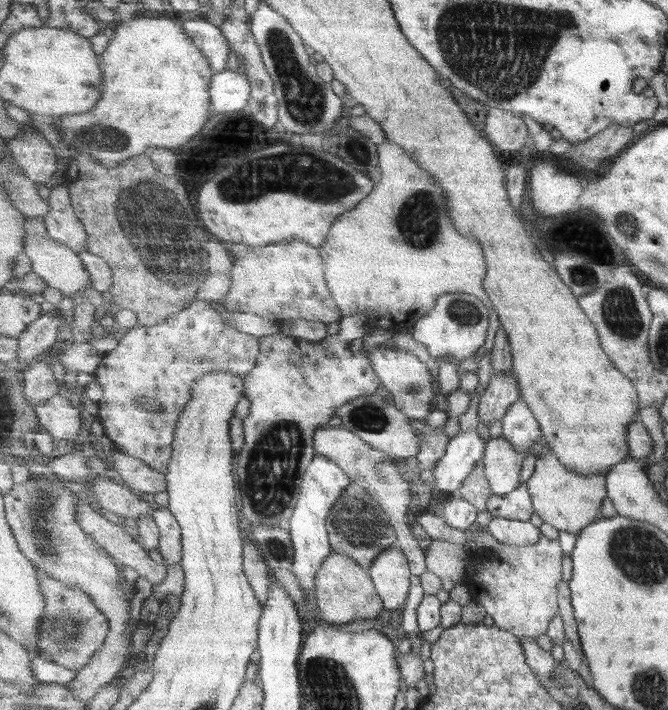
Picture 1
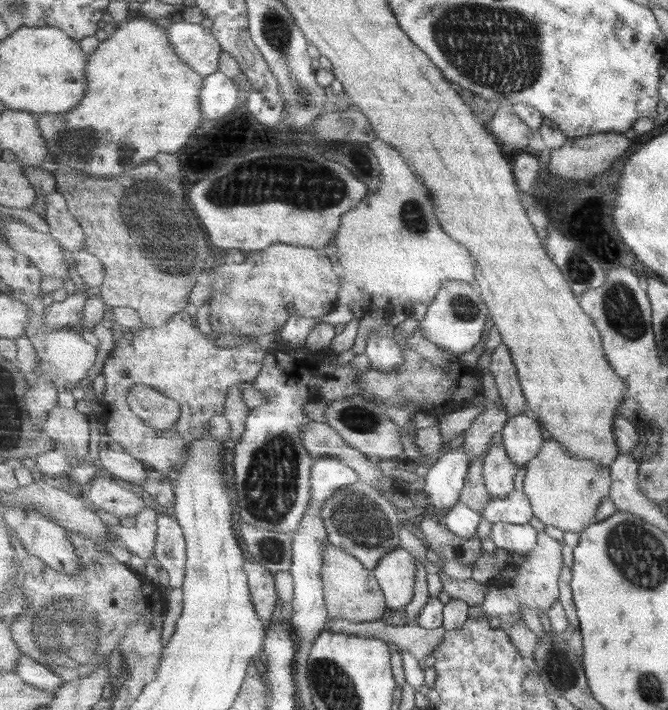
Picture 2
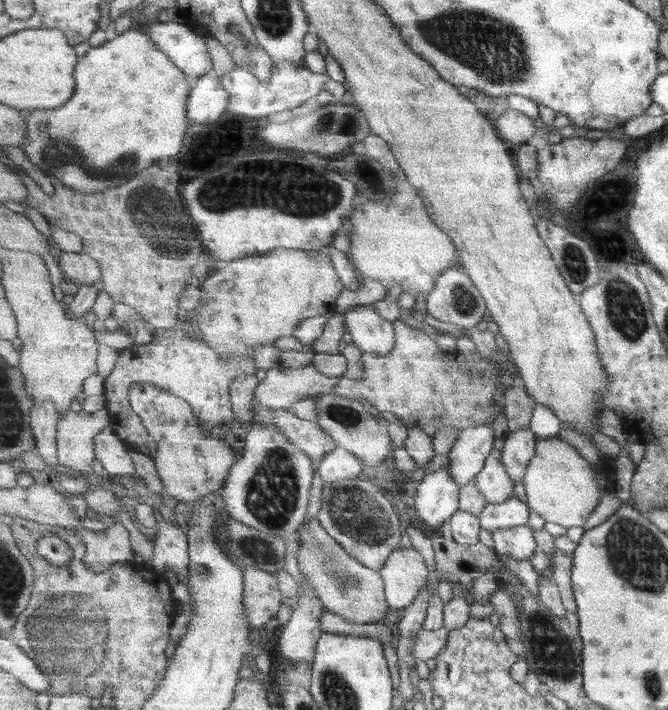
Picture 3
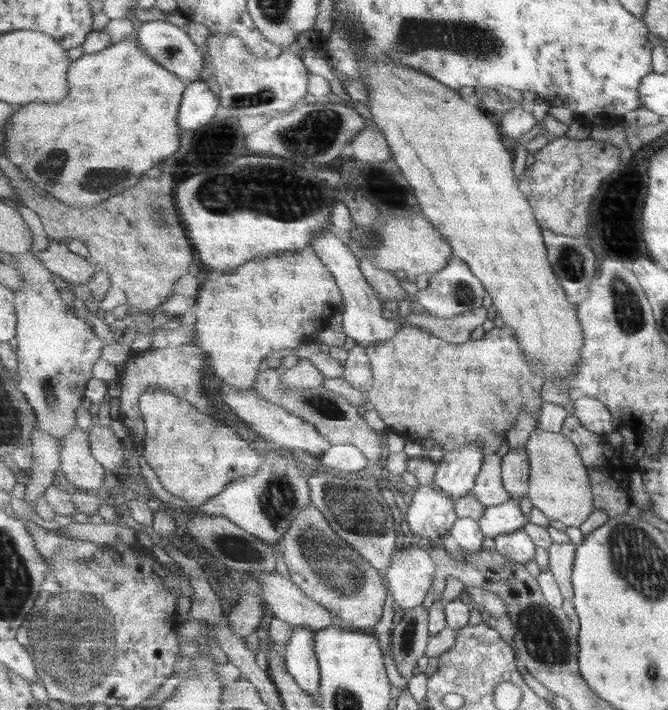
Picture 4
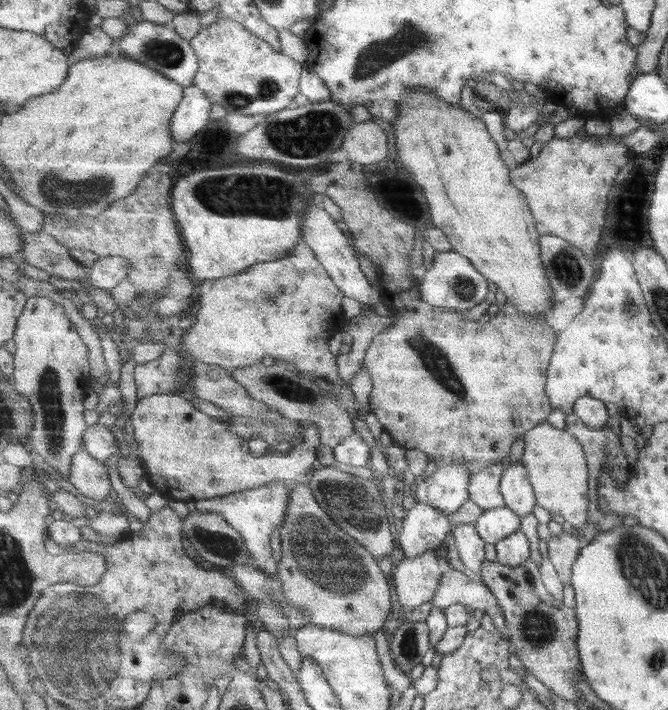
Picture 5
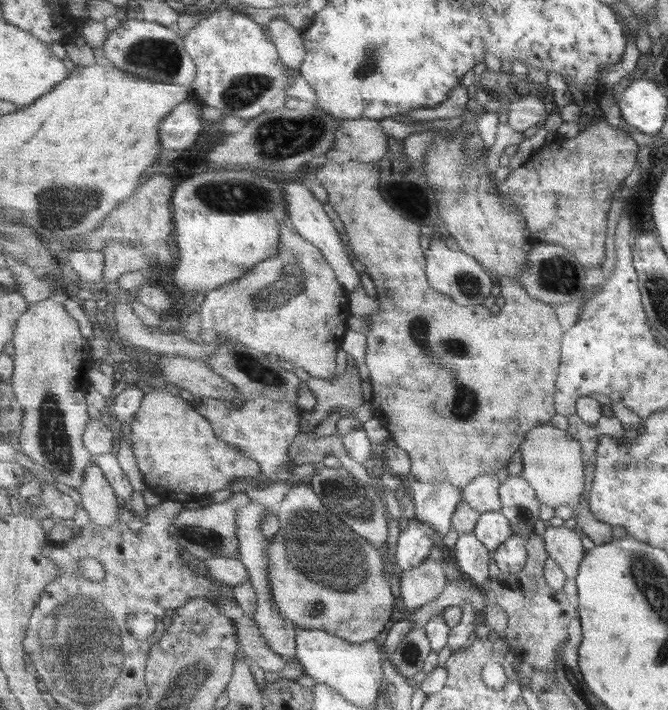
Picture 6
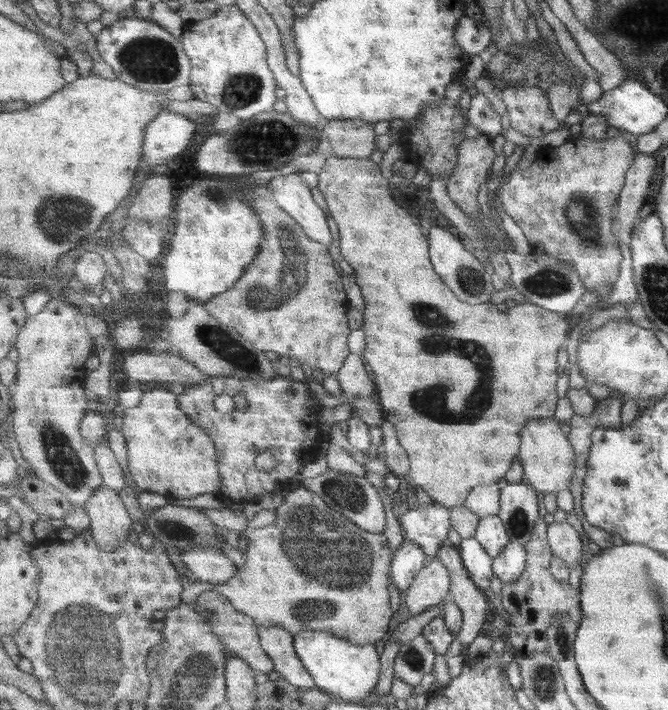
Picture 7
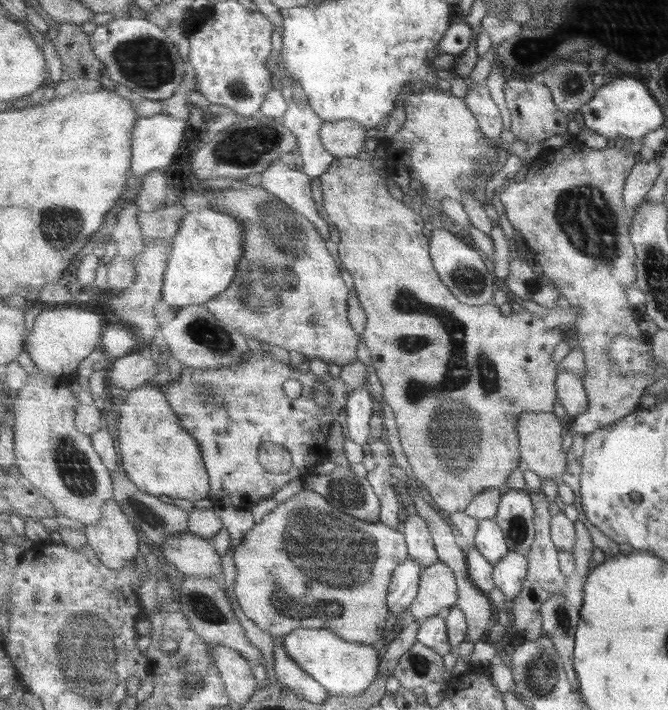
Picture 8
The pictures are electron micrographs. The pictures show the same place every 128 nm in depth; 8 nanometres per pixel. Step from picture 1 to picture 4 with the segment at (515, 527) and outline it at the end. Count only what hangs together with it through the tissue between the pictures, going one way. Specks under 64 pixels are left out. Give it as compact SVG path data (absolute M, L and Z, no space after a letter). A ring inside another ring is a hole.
M524 528L501 534L501 536L498 536L494 540L496 550L503 557L514 560L514 562L522 563L523 565L528 564L530 560L535 558L535 554L537 554L535 552L537 545Z

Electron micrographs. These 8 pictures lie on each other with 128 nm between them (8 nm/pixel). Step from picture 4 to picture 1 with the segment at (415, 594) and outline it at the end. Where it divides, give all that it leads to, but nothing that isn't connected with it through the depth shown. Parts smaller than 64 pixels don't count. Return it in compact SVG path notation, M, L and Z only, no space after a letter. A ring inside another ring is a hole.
M397 544L392 545L375 559L368 571L384 600L384 608L391 611L404 608L411 591L412 572L403 551Z

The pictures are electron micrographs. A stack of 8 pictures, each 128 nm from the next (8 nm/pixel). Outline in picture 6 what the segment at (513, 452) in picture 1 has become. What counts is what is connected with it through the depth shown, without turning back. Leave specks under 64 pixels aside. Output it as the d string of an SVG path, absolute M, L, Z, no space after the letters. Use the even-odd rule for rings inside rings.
M481 475L464 488L464 499L481 514L501 511L501 485L496 475Z

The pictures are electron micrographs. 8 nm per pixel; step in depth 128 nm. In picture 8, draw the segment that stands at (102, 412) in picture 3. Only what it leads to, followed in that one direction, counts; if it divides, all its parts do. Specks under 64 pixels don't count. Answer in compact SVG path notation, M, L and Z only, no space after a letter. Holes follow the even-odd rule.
M110 499L103 507L103 517L97 524L92 524L85 529L85 538L87 543L97 553L109 569L121 570L127 567L127 564L134 562L139 556L139 536L137 536L137 528L131 524L121 506L114 500Z

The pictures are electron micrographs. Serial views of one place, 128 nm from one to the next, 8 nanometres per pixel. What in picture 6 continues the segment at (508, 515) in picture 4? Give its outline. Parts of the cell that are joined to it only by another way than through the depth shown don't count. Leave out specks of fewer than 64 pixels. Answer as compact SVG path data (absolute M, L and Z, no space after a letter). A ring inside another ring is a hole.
M500 511L483 513L474 533L493 554L500 544L514 535L509 519Z

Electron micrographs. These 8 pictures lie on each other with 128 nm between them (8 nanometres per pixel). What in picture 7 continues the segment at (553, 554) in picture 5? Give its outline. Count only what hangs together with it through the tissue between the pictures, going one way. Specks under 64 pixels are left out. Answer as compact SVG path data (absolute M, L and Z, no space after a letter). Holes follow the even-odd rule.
M553 522L548 525L548 541L555 557L565 561L571 570L583 564L583 542L579 532L569 522Z

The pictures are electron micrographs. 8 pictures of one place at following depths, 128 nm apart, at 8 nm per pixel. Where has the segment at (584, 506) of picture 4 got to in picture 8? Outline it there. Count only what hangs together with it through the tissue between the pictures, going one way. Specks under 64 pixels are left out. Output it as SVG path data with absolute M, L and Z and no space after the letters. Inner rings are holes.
M524 412L519 417L518 426L522 466L539 476L541 480L552 479L558 484L562 480L563 474L569 468L569 456L563 450L563 436L561 436L561 432L563 432L563 428L565 427L564 423L561 423L559 418L552 412Z

